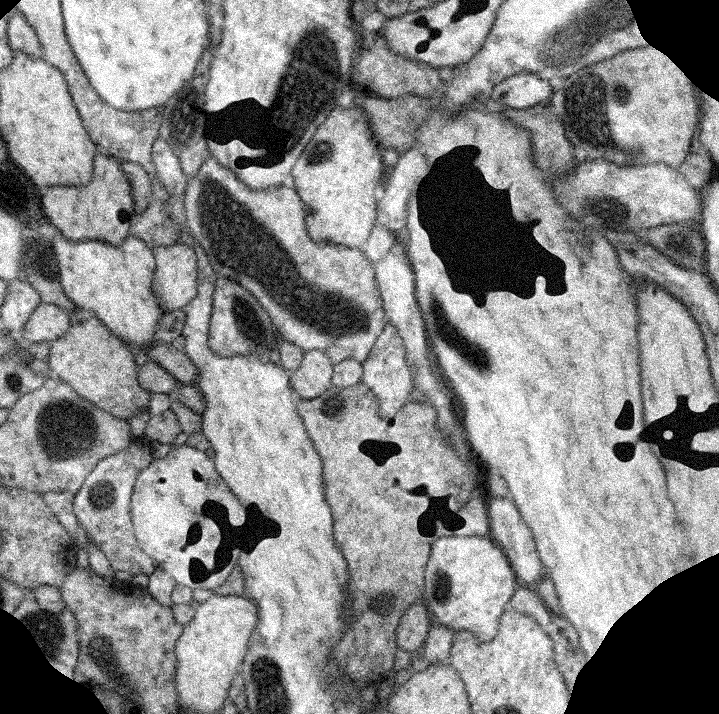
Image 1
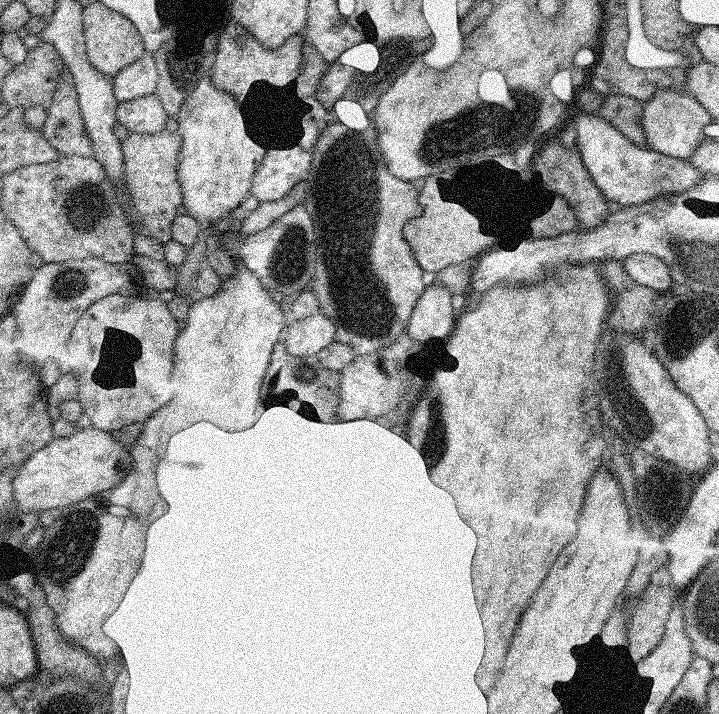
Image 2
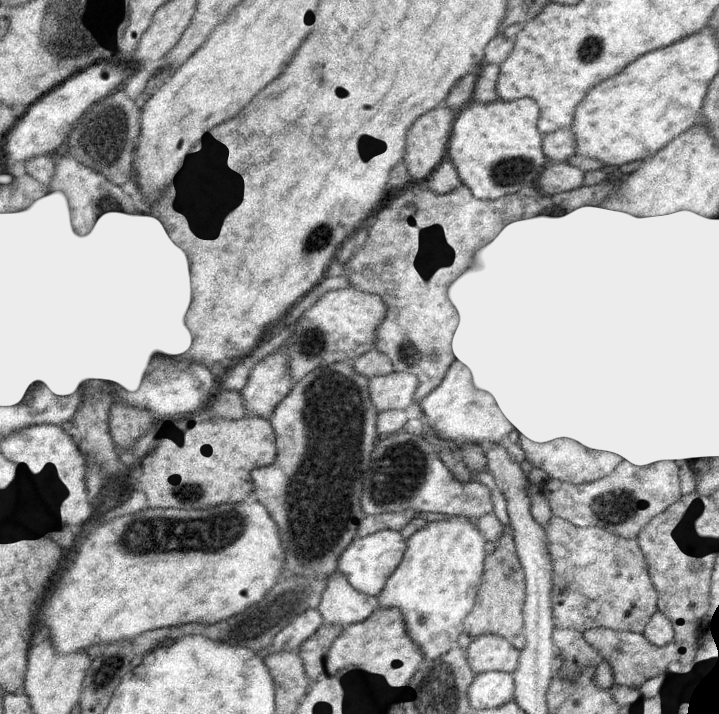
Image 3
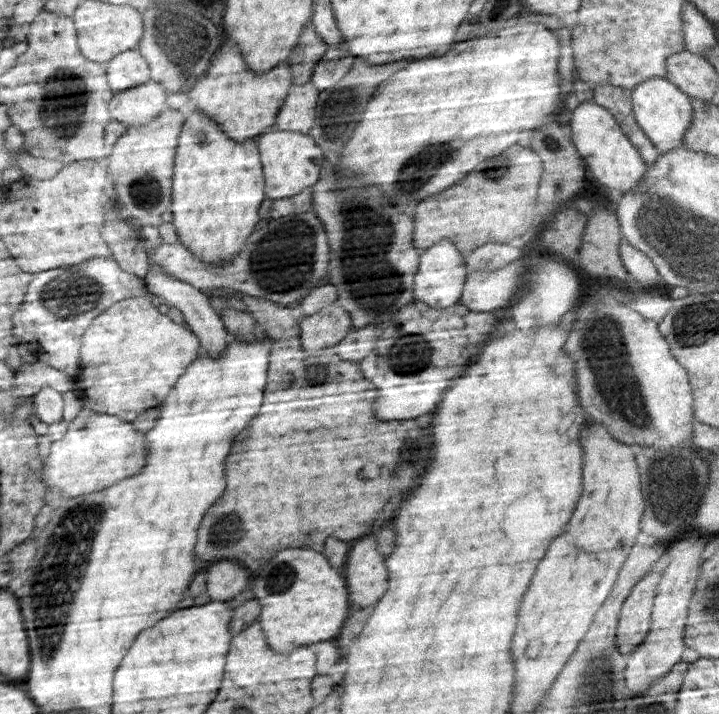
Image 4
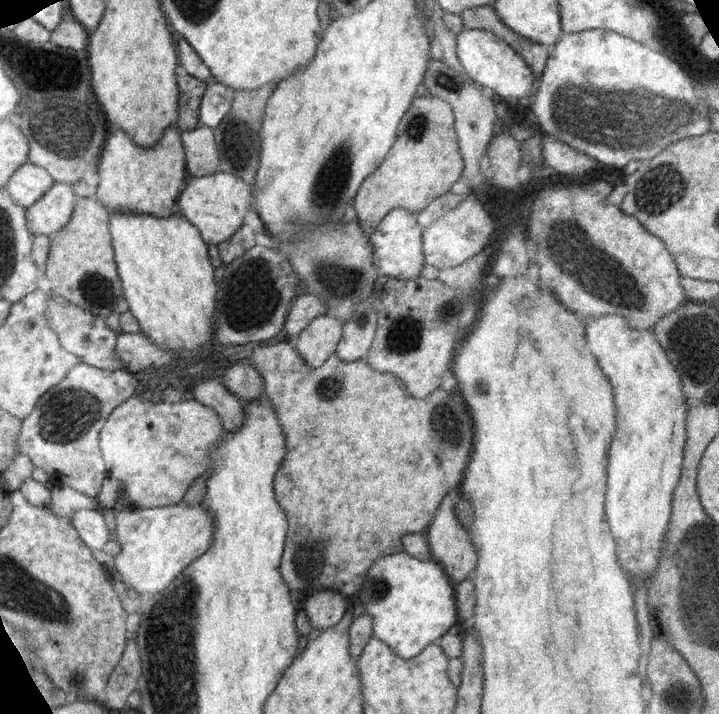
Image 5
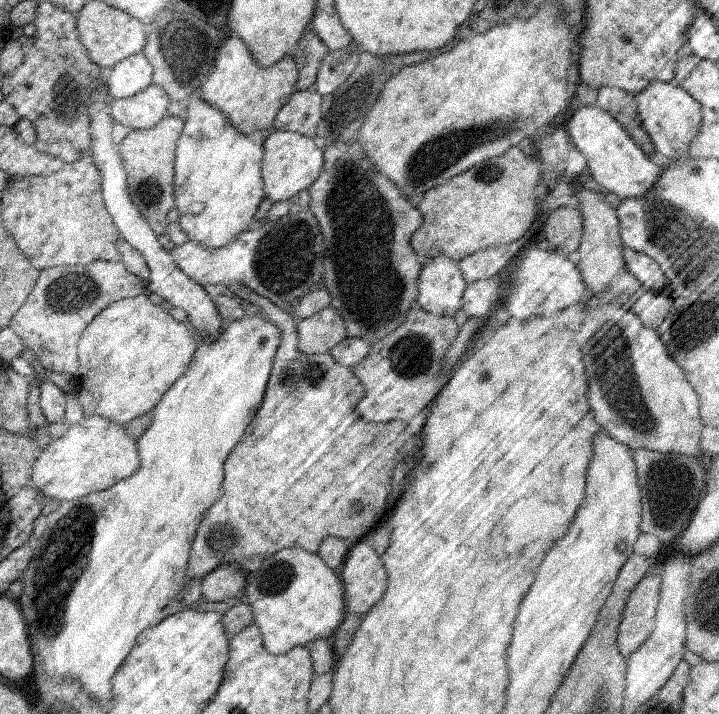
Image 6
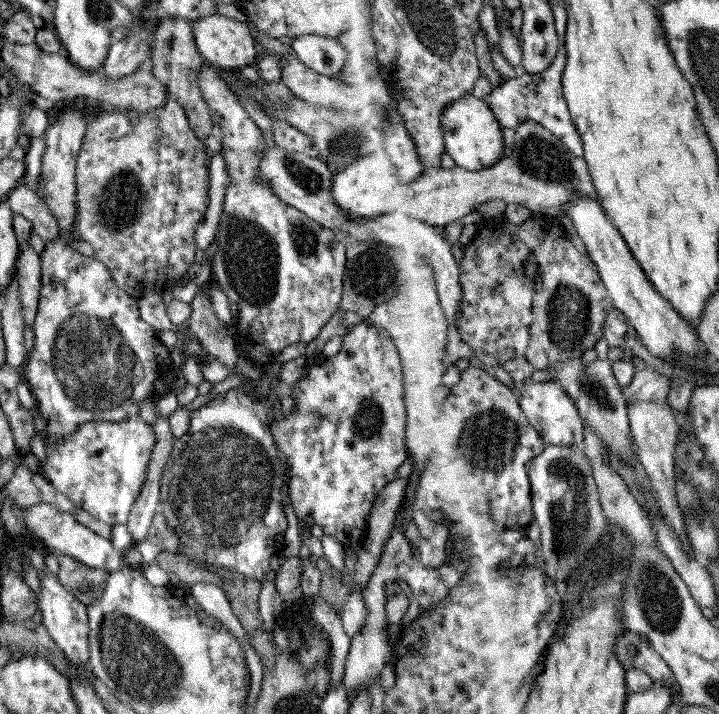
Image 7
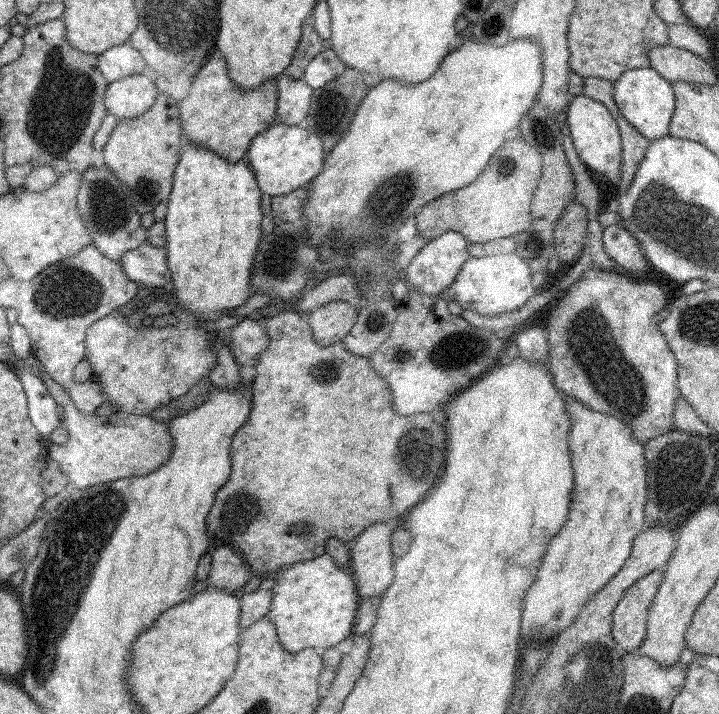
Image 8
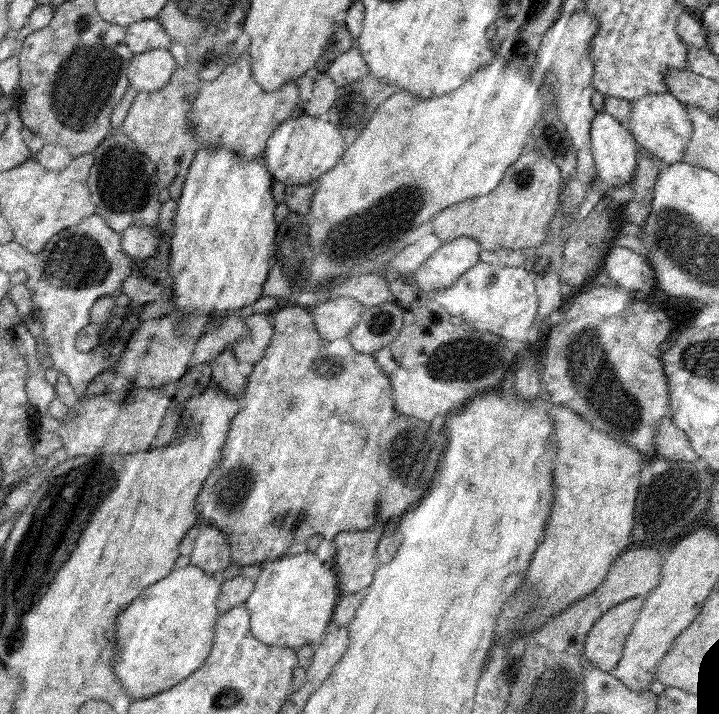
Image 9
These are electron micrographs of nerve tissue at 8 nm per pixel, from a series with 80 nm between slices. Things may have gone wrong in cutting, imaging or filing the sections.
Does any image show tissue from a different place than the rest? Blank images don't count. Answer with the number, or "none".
7

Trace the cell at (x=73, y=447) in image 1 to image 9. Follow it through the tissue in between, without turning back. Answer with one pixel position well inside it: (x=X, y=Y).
(x=37, y=203)

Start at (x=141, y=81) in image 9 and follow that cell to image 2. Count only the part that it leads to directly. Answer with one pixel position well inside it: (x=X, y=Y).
(x=148, y=115)

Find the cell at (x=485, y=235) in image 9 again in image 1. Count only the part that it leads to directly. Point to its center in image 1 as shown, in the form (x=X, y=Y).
(x=336, y=175)

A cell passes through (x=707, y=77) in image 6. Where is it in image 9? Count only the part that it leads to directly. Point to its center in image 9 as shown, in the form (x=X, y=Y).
(x=692, y=90)

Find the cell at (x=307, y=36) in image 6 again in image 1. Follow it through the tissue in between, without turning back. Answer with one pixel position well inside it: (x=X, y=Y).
(x=141, y=179)

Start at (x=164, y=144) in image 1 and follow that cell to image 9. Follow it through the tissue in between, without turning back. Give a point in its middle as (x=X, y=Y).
(x=349, y=69)

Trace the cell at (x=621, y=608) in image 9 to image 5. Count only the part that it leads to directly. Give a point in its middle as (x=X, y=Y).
(x=714, y=492)

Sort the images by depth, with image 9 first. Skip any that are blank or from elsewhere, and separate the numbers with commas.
9, 8, 5, 4, 6, 3, 2, 1

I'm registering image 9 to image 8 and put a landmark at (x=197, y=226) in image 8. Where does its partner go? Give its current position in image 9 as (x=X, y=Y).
(x=211, y=211)

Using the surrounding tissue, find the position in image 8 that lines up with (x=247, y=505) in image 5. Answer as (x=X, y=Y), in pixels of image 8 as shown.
(x=198, y=448)

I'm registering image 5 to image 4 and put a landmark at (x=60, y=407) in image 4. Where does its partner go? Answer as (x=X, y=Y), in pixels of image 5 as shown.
(x=104, y=522)

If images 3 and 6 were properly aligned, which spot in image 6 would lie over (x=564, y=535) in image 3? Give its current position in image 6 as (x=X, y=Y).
(x=111, y=247)

